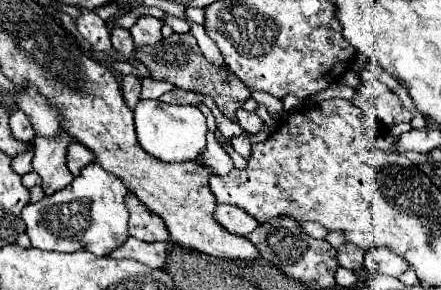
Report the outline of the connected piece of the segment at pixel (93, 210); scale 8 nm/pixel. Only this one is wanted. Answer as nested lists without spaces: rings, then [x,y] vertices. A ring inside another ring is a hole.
[[[92,161],[92,165],[84,167],[80,171],[80,175],[62,191],[56,191],[50,197],[44,197],[38,203],[28,203],[22,209],[22,219],[26,223],[26,233],[32,241],[32,247],[38,249],[46,249],[46,251],[90,251],[96,257],[104,257],[108,255],[112,249],[116,249],[120,243],[124,243],[124,239],[128,237],[128,211],[126,211],[126,195],[130,191],[126,189],[126,185],[120,181],[120,177],[114,177],[112,173],[108,173],[106,169],[102,169],[102,165],[98,161]]]

